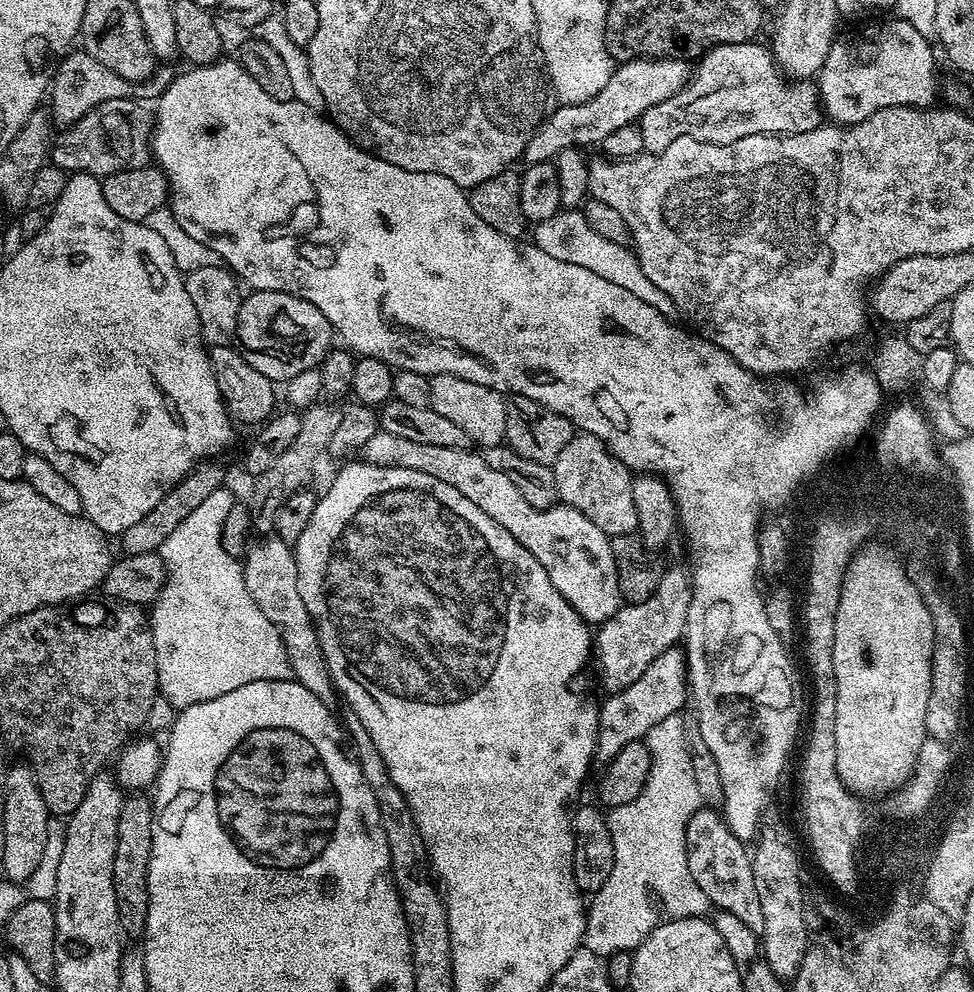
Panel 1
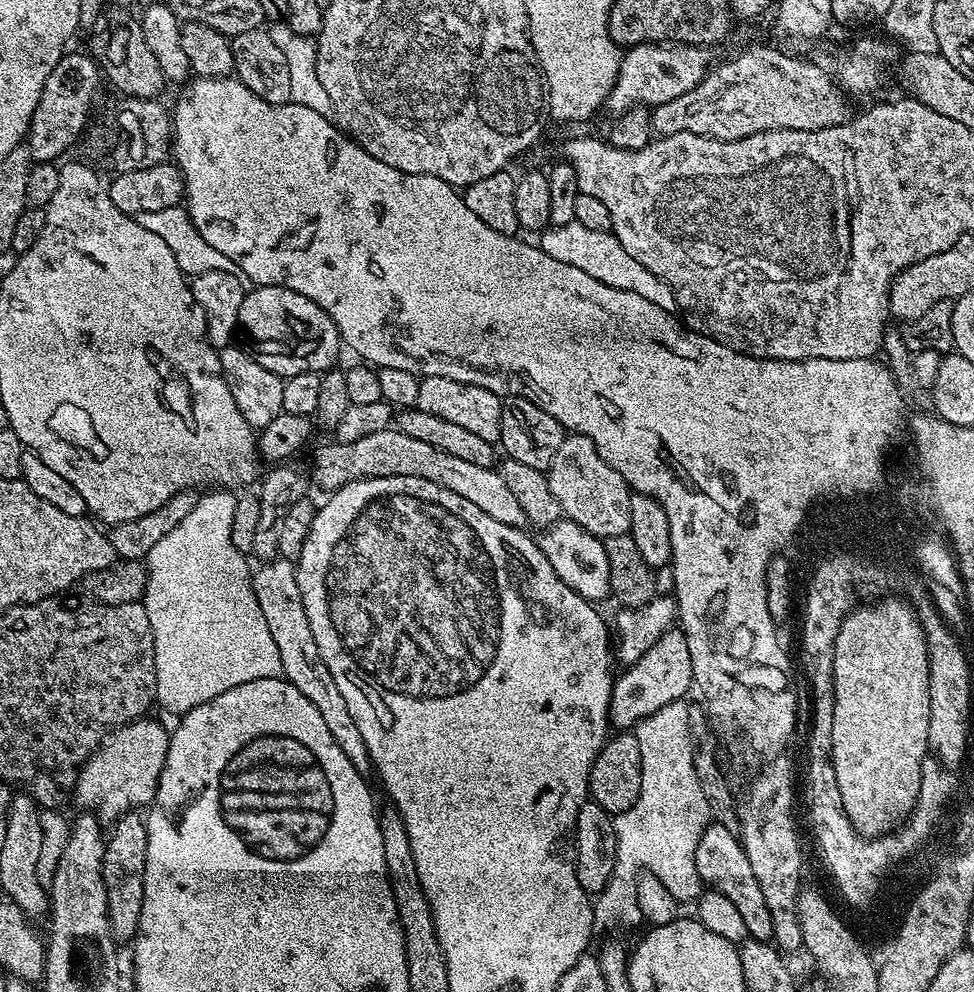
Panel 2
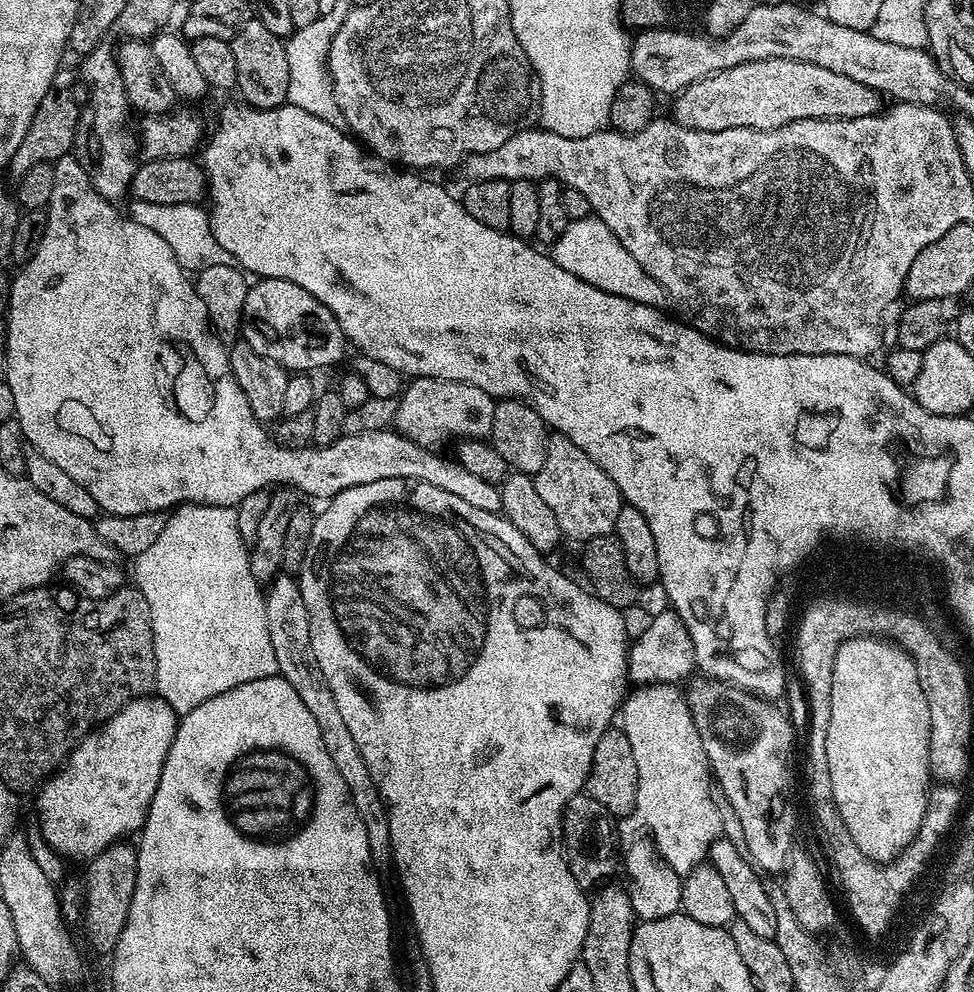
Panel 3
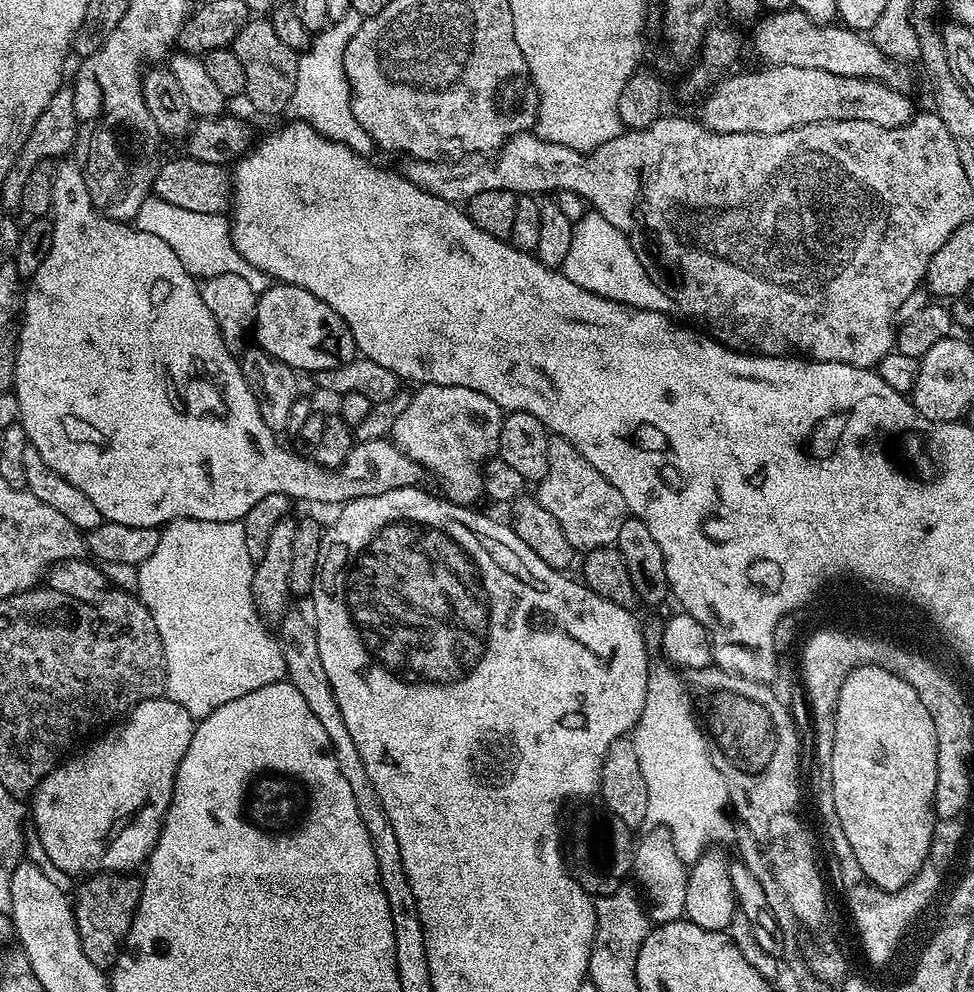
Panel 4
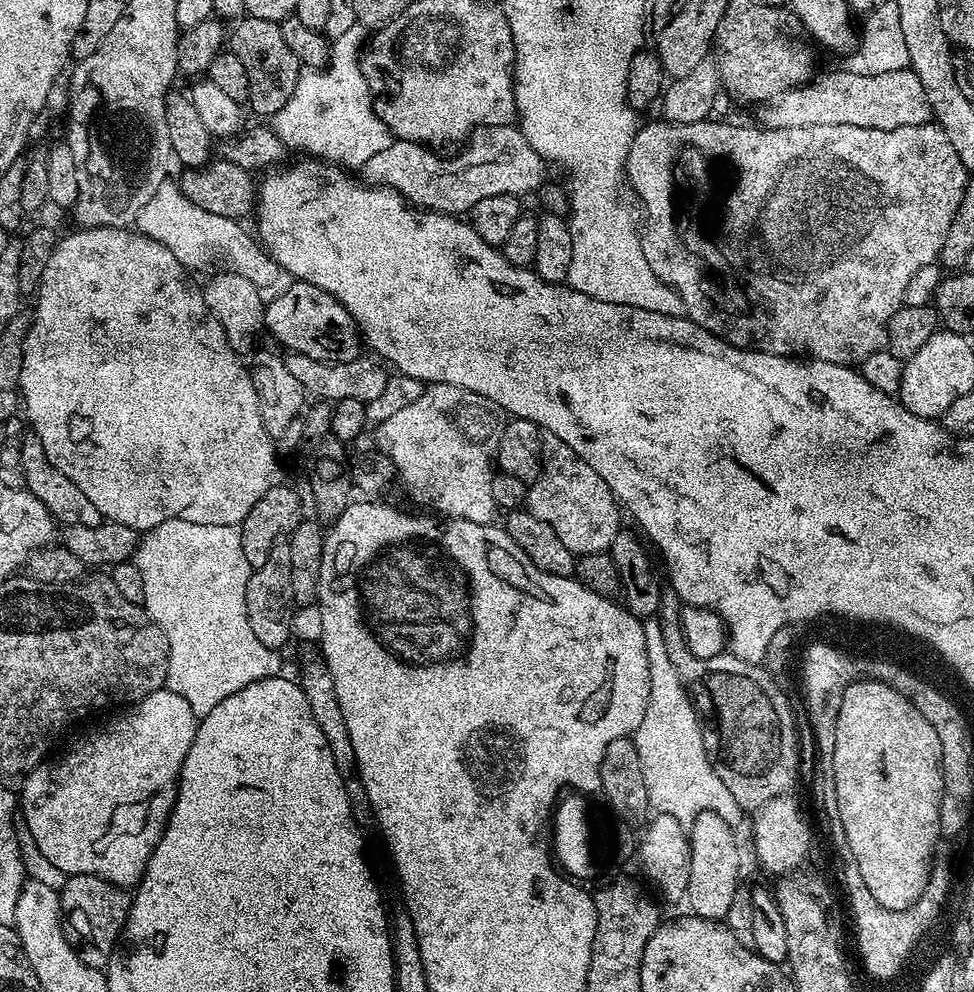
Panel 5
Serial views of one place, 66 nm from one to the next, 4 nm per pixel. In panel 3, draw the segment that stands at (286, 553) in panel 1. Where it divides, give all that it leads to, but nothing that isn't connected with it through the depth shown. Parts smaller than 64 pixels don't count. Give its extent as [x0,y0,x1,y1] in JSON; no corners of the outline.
[266,574,392,857]

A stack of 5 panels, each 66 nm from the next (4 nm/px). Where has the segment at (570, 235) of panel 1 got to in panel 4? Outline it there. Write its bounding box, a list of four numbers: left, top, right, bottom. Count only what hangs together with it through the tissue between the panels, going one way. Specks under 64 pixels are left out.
[562,210,677,314]

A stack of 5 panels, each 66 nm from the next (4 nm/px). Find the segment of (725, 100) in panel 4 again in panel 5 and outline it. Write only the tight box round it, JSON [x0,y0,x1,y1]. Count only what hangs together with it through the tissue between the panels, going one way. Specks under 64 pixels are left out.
[764,70,929,130]

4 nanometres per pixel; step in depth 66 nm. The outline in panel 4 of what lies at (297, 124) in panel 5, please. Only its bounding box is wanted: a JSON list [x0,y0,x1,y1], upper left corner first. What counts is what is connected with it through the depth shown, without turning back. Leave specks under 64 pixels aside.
[290,10,374,154]

